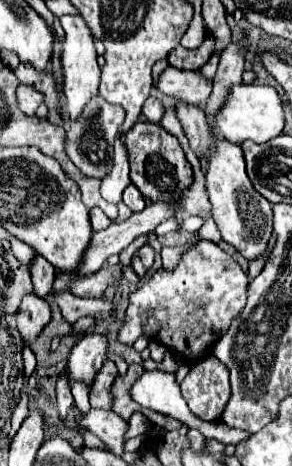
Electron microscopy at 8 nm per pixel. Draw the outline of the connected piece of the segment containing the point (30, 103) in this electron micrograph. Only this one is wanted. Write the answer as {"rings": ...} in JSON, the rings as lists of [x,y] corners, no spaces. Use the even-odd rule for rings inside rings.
{"rings":[[[19,86],[17,88],[17,102],[19,102],[19,110],[23,110],[27,116],[33,116],[37,106],[43,102],[43,96],[29,86]]]}

